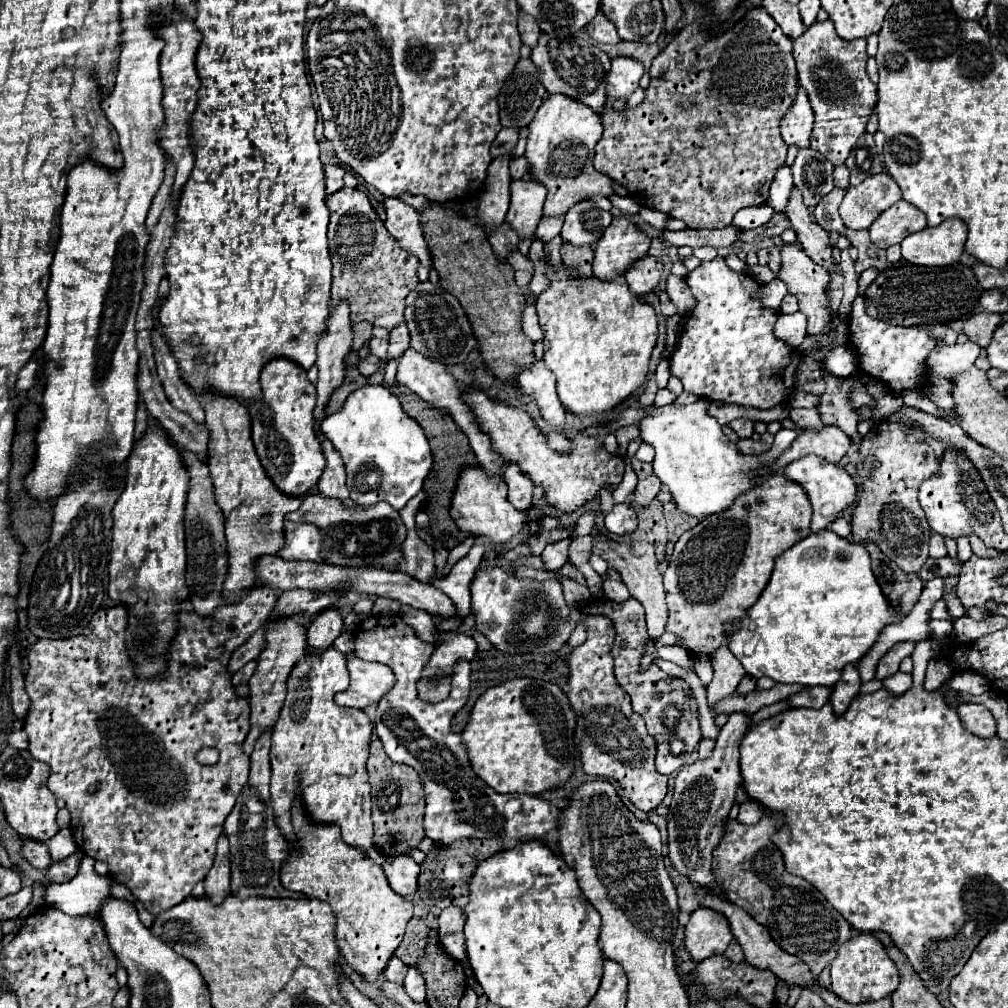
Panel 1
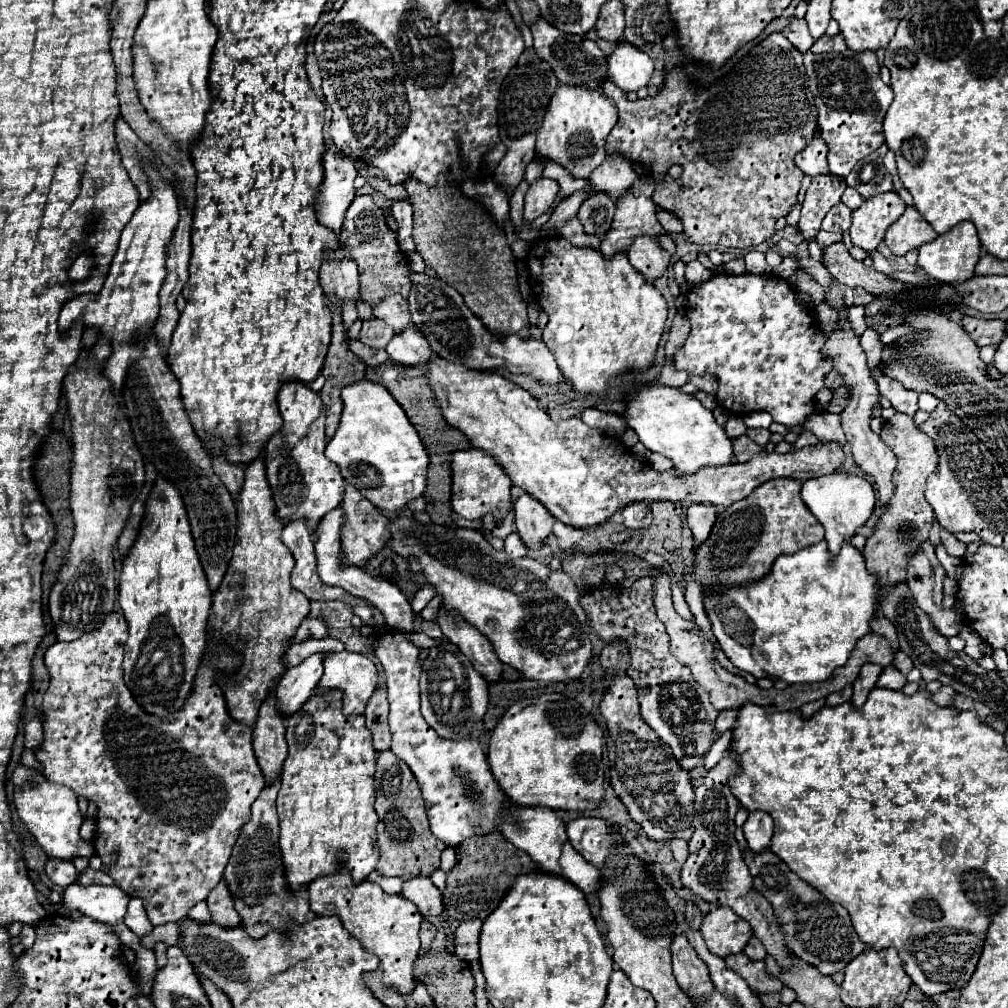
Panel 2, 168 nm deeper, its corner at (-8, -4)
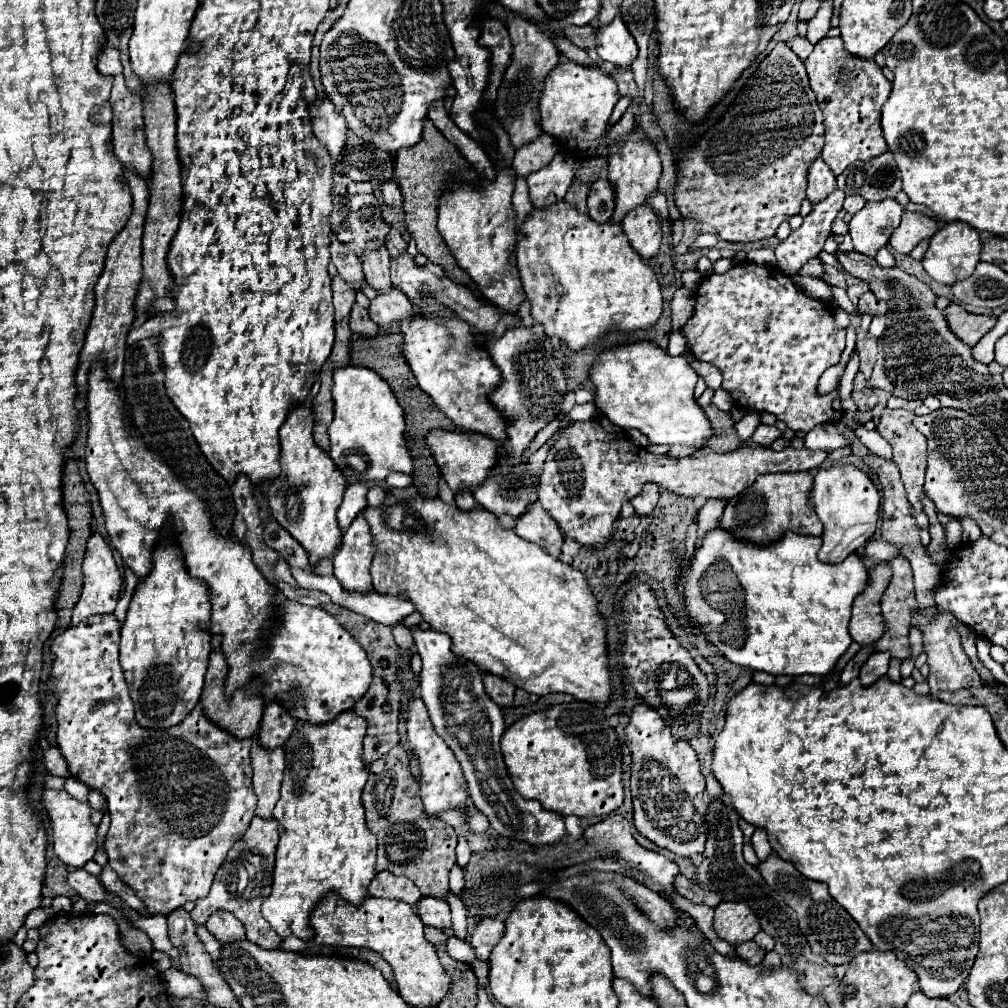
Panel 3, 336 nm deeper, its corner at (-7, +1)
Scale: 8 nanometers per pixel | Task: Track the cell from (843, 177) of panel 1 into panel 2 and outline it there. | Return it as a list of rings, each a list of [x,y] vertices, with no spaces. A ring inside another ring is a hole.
[[[847,187],[847,191],[843,193],[843,199],[841,199],[849,209],[859,209],[861,207],[861,203],[863,203],[863,199],[861,199],[861,195],[853,189],[853,187]]]

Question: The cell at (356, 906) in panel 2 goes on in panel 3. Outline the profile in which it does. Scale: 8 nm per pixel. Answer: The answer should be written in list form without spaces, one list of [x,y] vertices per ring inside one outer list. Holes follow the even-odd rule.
[[[328,892],[312,910],[312,928],[316,930],[314,942],[320,946],[358,946],[382,954],[394,970],[398,994],[410,1006],[438,1006],[450,988],[450,978],[446,976],[434,946],[424,938],[422,920],[414,908],[402,900],[366,896],[360,906],[354,906],[336,892]]]

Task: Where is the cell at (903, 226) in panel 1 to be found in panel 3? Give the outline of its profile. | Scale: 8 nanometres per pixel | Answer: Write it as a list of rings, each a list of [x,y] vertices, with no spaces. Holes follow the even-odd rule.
[[[904,212],[900,226],[890,236],[890,246],[900,254],[910,254],[912,248],[938,232],[938,224],[934,218],[924,216],[920,212]]]

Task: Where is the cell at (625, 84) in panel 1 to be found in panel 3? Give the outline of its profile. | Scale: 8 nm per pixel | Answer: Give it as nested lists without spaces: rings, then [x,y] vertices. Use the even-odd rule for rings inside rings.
[[[620,14],[604,28],[596,32],[598,56],[616,68],[630,68],[638,56],[638,46],[626,30]]]

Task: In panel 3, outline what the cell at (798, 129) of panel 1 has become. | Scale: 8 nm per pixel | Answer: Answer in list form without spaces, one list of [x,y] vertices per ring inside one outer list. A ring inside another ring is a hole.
[[[818,156],[814,162],[810,162],[808,168],[808,190],[806,196],[810,202],[820,202],[824,196],[828,196],[836,188],[836,176],[834,172],[824,164],[824,160]]]

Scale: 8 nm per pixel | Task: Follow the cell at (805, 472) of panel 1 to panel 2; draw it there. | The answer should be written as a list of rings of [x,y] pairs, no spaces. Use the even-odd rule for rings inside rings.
[[[835,471],[829,475],[813,477],[803,483],[801,497],[809,511],[819,519],[819,523],[825,527],[825,541],[829,545],[829,553],[837,555],[841,551],[841,545],[851,541],[859,527],[867,523],[867,519],[873,513],[875,507],[875,491],[873,485],[865,477],[849,475],[843,471]]]

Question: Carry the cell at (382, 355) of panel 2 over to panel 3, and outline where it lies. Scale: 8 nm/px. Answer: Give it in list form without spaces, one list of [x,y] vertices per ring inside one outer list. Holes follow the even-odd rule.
[[[358,304],[352,306],[352,312],[350,312],[350,330],[354,334],[360,334],[360,336],[376,336],[378,326],[374,322],[370,322],[368,308],[362,308]]]

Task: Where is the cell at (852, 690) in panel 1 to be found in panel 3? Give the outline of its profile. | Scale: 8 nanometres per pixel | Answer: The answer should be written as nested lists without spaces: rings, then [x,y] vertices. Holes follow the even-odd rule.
[[[878,652],[878,654],[872,654],[864,666],[860,668],[860,682],[864,686],[870,686],[874,684],[878,678],[882,678],[888,670],[888,662],[890,662],[890,654],[888,652]]]

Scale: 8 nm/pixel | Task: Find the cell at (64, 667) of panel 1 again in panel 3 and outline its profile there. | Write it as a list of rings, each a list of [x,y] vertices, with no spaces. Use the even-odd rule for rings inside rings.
[[[106,614],[106,616],[90,616],[86,620],[82,620],[78,626],[70,626],[66,628],[60,636],[54,638],[50,650],[54,654],[54,662],[52,662],[52,676],[46,682],[46,688],[58,698],[56,702],[56,720],[58,720],[58,732],[56,732],[56,742],[58,742],[58,750],[64,756],[66,764],[68,764],[68,772],[70,776],[74,776],[76,780],[84,782],[86,786],[90,786],[92,790],[98,790],[106,802],[108,802],[108,812],[110,812],[110,830],[106,836],[106,844],[104,850],[108,854],[108,864],[110,868],[136,892],[136,896],[146,904],[146,910],[150,914],[162,914],[168,916],[168,912],[174,912],[178,908],[182,908],[186,902],[196,902],[200,898],[204,898],[210,892],[214,874],[218,872],[218,868],[222,866],[228,850],[232,848],[232,844],[244,836],[254,810],[256,810],[256,794],[252,788],[252,764],[250,764],[250,740],[234,740],[234,736],[226,736],[226,732],[222,732],[222,728],[218,728],[216,724],[210,724],[210,720],[206,720],[206,716],[202,716],[202,704],[198,702],[194,706],[194,710],[184,718],[182,724],[176,724],[174,728],[166,728],[166,730],[152,730],[152,728],[142,728],[136,718],[134,718],[134,704],[130,700],[128,688],[126,688],[126,680],[122,676],[122,668],[118,662],[118,640],[120,640],[120,622],[114,614]],[[114,696],[120,696],[120,704],[114,704]]]

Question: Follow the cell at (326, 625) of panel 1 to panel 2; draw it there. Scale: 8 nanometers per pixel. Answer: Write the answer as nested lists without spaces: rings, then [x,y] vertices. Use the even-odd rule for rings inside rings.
[[[315,653],[303,663],[287,669],[281,677],[275,689],[275,699],[277,709],[283,717],[297,713],[303,707],[303,703],[311,697],[313,689],[319,683],[319,677],[323,675],[323,657],[325,653]]]

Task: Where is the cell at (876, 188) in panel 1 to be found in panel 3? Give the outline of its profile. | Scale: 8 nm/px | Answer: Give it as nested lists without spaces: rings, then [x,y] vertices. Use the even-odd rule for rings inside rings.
[[[896,198],[870,204],[856,212],[850,220],[850,236],[854,242],[854,250],[866,256],[876,256],[876,252],[888,244],[890,234],[900,224],[904,208]]]

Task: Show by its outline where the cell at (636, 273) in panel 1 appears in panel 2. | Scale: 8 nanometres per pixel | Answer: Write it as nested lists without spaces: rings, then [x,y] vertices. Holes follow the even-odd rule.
[[[647,235],[635,237],[631,247],[627,247],[627,257],[631,265],[651,281],[661,277],[669,267],[669,255],[661,249],[655,237]]]

